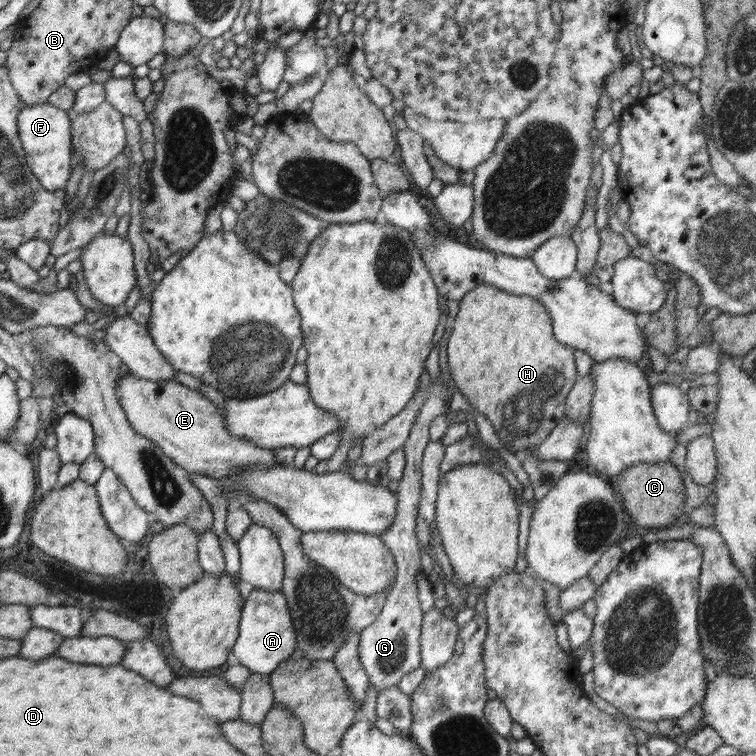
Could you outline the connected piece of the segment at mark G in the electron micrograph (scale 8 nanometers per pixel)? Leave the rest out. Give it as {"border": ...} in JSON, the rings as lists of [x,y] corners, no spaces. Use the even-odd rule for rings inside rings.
{"border":[[[442,375],[432,383],[432,386],[429,386],[429,395],[422,403],[418,416],[412,428],[409,430],[409,437],[403,447],[405,450],[405,469],[403,470],[402,478],[399,480],[399,489],[397,490],[396,519],[394,519],[388,531],[381,533],[379,536],[379,538],[382,539],[382,544],[384,544],[384,546],[388,548],[388,552],[394,556],[397,566],[397,573],[395,574],[396,584],[394,584],[392,592],[386,597],[384,606],[380,614],[376,617],[376,620],[359,632],[360,640],[358,647],[360,663],[369,676],[370,684],[376,688],[378,693],[391,686],[397,687],[400,679],[405,674],[412,672],[412,670],[422,665],[420,637],[424,612],[421,608],[418,592],[416,592],[416,575],[419,573],[419,570],[421,570],[418,537],[416,537],[416,521],[418,521],[418,515],[423,520],[428,521],[428,523],[436,520],[436,499],[441,474],[439,466],[443,460],[446,447],[442,445],[441,440],[437,440],[436,442],[430,440],[429,426],[434,418],[449,412],[448,404],[450,404],[450,398],[452,398],[452,392],[454,391],[455,390],[447,389]]]}

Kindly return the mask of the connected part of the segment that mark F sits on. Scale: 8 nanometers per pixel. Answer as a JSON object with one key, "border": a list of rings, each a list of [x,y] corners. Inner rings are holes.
{"border":[[[38,104],[25,106],[17,117],[17,131],[25,152],[28,168],[39,184],[48,192],[64,190],[74,167],[72,135],[68,112],[52,106]]]}

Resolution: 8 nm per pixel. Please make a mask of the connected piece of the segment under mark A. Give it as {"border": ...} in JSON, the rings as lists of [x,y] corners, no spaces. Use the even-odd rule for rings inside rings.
{"border":[[[253,589],[244,598],[239,635],[232,647],[232,654],[238,660],[238,664],[246,666],[251,673],[269,676],[281,663],[291,659],[295,650],[296,633],[286,597],[281,592]]]}

